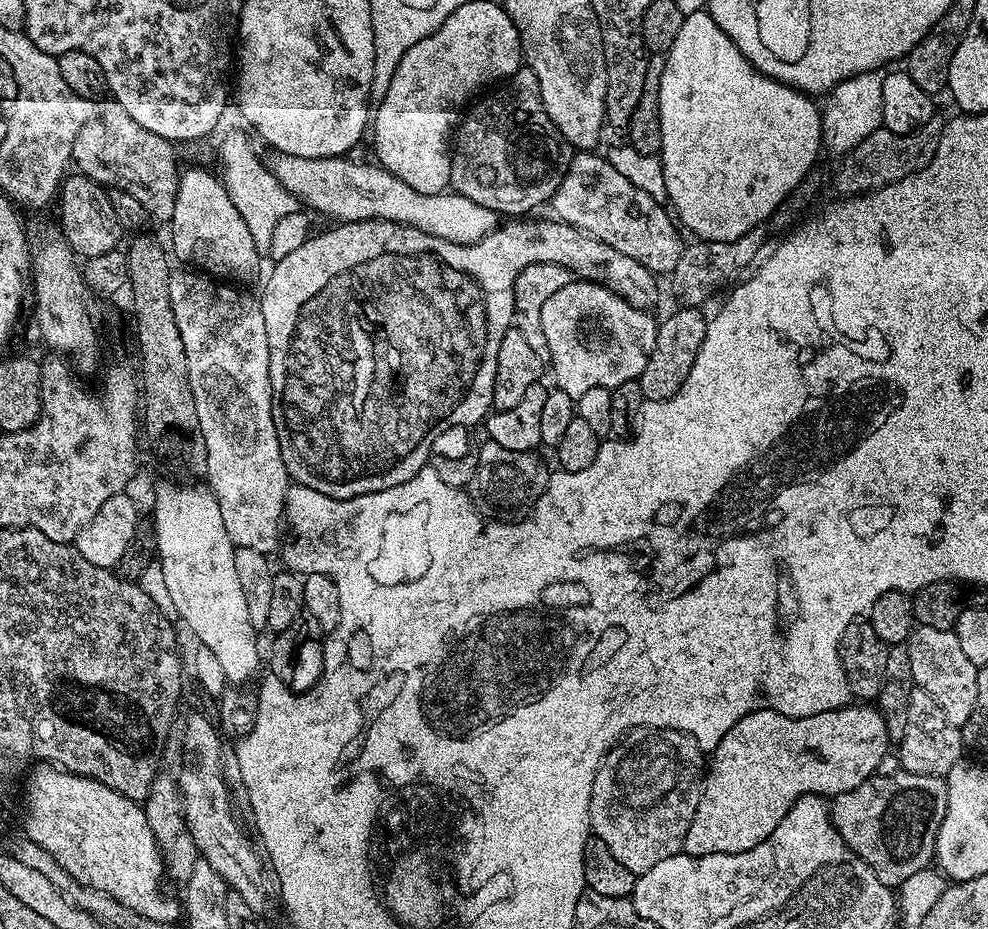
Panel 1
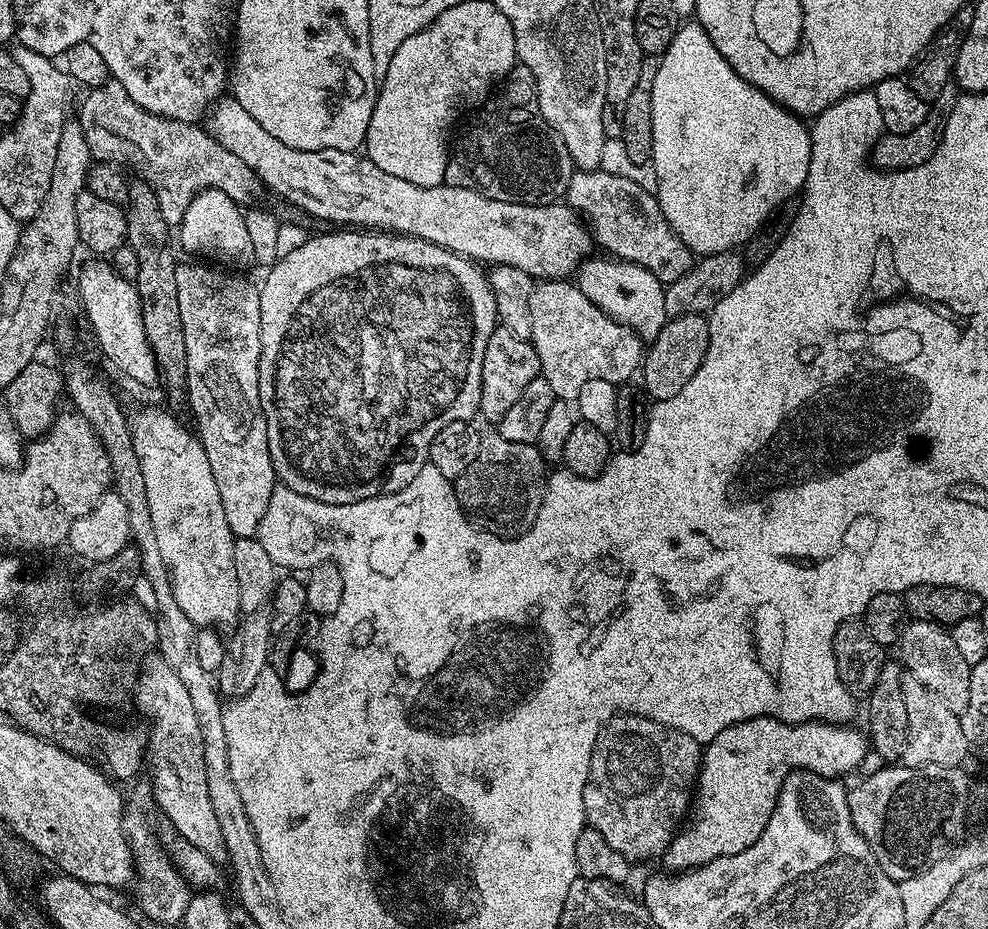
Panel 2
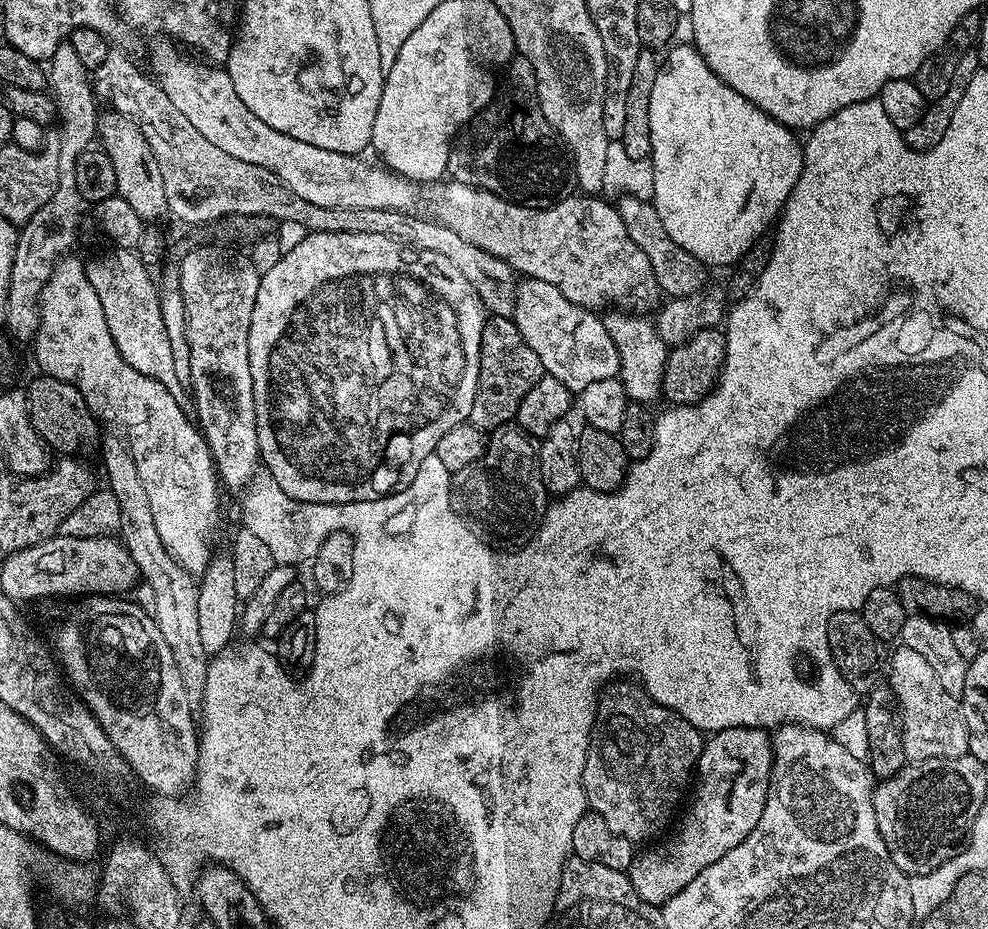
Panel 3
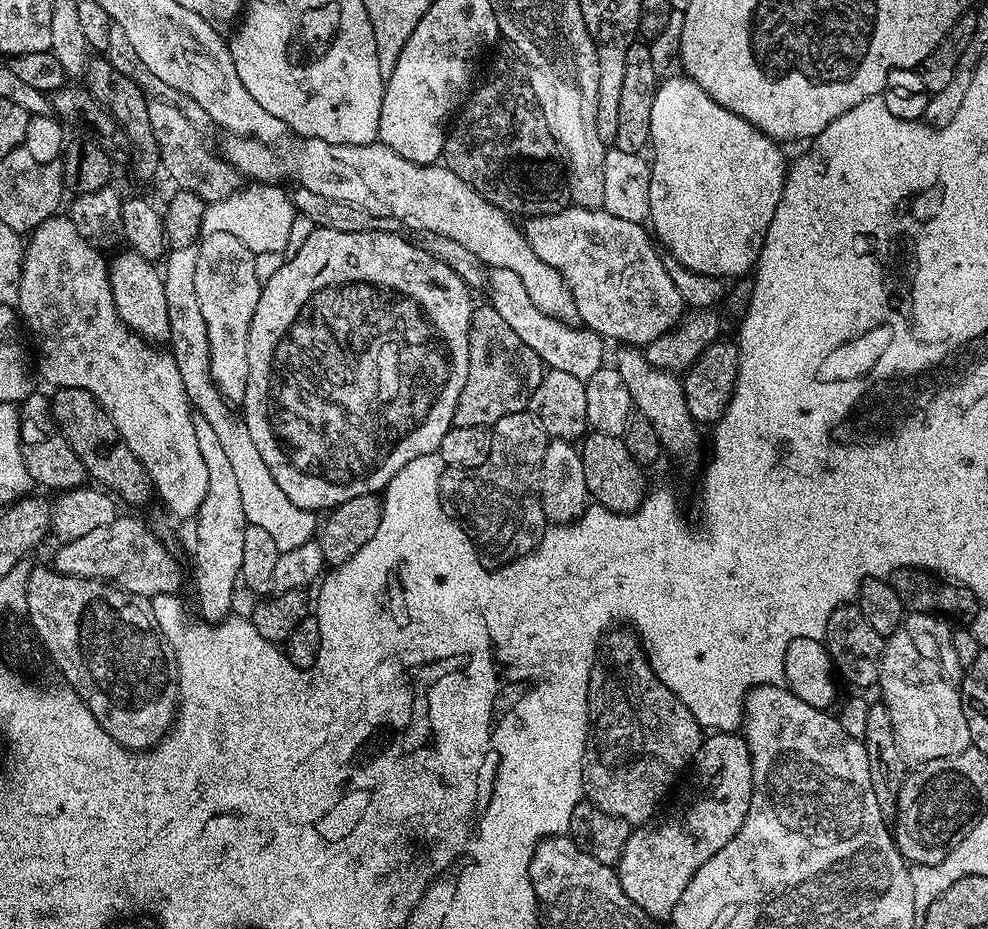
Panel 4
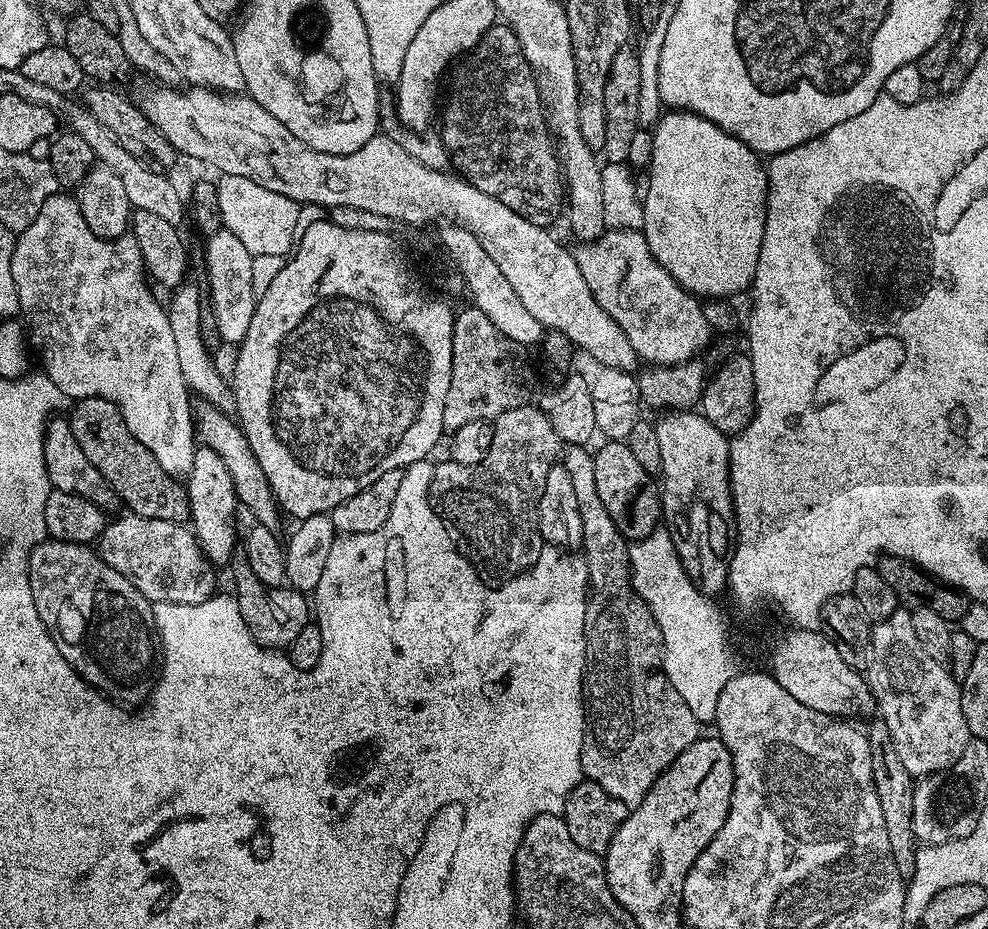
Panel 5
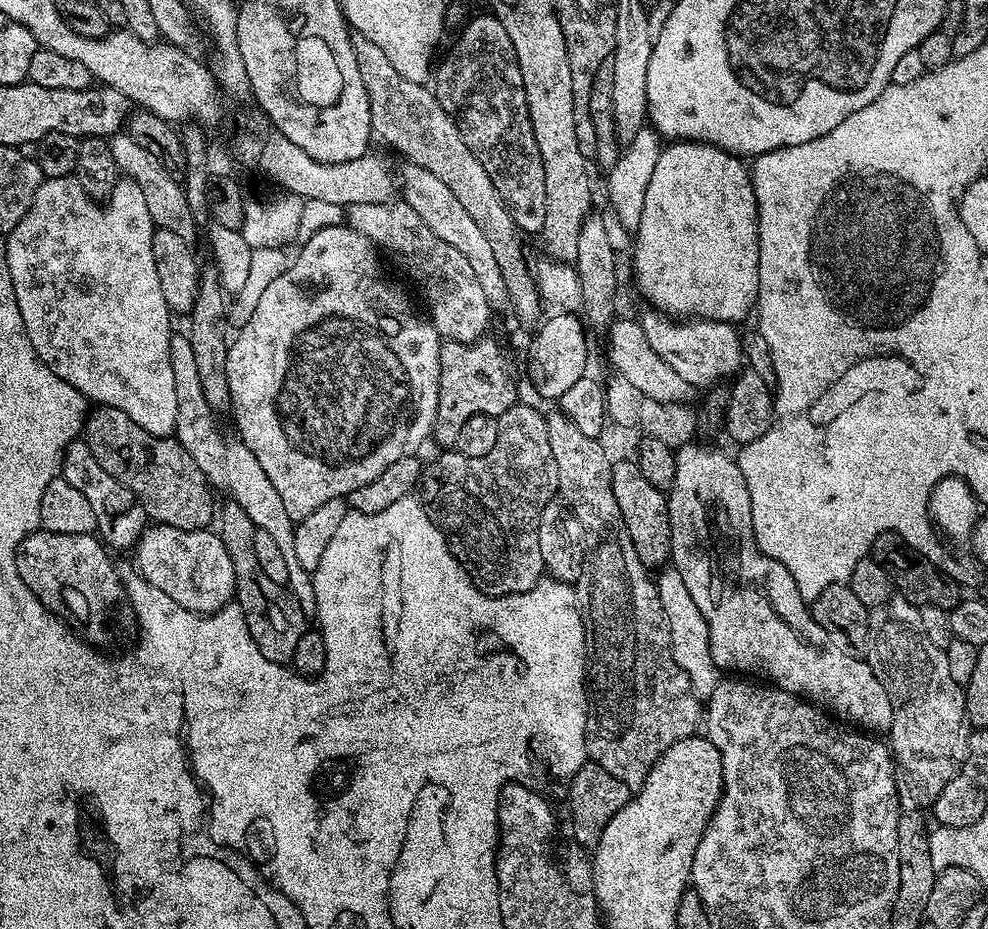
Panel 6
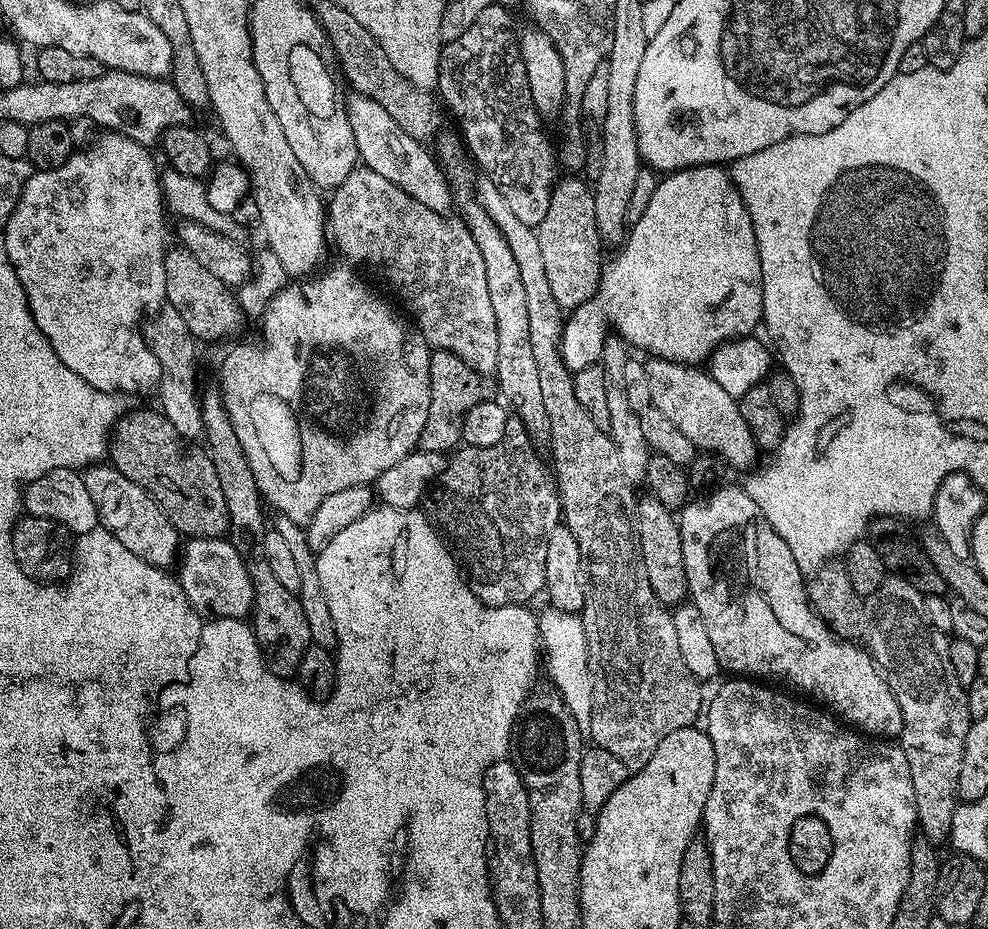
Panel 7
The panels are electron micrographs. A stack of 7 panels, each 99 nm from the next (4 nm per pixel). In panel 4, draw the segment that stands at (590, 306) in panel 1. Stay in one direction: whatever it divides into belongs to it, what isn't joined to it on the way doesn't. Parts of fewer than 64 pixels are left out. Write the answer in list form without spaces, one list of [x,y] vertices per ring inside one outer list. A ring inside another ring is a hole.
[[[505,268],[491,269],[486,276],[486,288],[487,291],[492,291],[490,302],[494,310],[498,310],[498,315],[513,328],[514,334],[518,334],[518,338],[522,338],[522,342],[526,342],[526,346],[530,346],[530,350],[534,350],[534,354],[538,354],[538,358],[548,368],[574,374],[574,378],[586,381],[605,367],[605,337],[599,332],[593,332],[591,328],[573,326],[542,314],[542,310],[538,310],[538,306],[530,302],[530,294],[526,294],[526,286],[522,286],[522,278],[518,278],[518,274],[510,274],[510,270]]]

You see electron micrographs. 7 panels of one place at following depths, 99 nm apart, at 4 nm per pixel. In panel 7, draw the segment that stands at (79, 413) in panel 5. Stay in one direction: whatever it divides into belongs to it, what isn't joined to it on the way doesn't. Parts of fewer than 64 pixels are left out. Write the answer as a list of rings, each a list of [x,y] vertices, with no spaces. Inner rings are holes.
[[[144,408],[141,412],[125,411],[117,420],[110,433],[108,456],[112,467],[117,468],[130,482],[138,482],[160,504],[160,509],[168,515],[170,523],[180,531],[181,537],[221,538],[228,531],[226,498],[222,495],[222,482],[218,482],[218,473],[214,471],[214,462],[210,462],[207,451],[193,441],[184,439],[159,410]]]

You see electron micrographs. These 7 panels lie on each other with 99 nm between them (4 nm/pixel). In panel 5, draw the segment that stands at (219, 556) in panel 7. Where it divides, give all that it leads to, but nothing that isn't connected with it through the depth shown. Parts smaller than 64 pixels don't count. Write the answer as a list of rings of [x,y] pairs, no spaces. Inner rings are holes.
[[[123,514],[116,521],[105,523],[104,533],[98,541],[100,556],[122,578],[126,578],[147,600],[153,602],[178,602],[179,604],[197,604],[206,602],[217,591],[213,565],[209,563],[200,549],[196,534],[191,527],[175,520],[147,520],[141,516]]]

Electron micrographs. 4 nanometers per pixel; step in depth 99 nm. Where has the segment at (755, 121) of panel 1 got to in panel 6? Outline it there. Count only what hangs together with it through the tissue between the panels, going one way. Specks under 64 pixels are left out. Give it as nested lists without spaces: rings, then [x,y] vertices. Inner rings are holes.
[[[682,140],[661,147],[660,157],[655,163],[654,174],[651,175],[650,186],[646,191],[646,202],[642,211],[641,225],[634,233],[634,251],[632,268],[636,271],[636,284],[640,292],[649,300],[655,311],[667,314],[672,318],[699,318],[701,320],[723,320],[737,322],[744,315],[751,313],[756,307],[758,294],[758,258],[760,243],[758,242],[758,210],[754,198],[752,173],[749,165],[741,157],[732,156],[726,150],[715,148],[712,144],[698,144],[694,140]]]

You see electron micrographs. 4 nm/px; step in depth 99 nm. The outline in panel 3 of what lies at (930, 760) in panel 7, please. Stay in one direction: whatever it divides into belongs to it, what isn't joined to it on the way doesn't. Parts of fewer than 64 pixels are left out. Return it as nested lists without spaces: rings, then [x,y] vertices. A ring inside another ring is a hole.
[[[903,646],[891,653],[890,667],[886,672],[887,687],[894,690],[900,703],[900,713],[904,719],[905,761],[933,760],[934,758],[958,758],[969,755],[968,727],[964,715],[960,713],[957,697],[951,696],[942,686],[934,666],[918,654],[918,650],[910,650]]]

